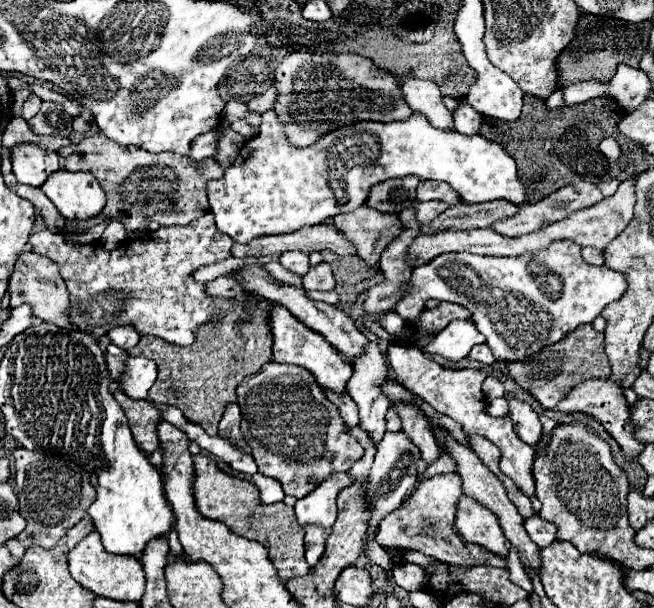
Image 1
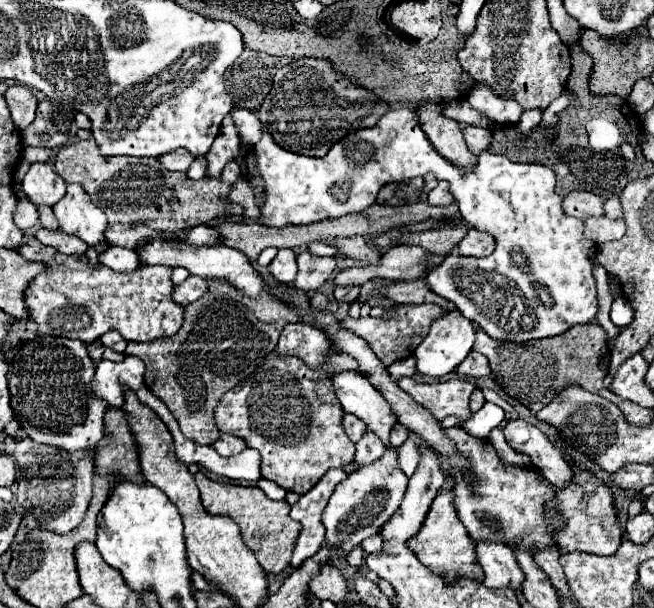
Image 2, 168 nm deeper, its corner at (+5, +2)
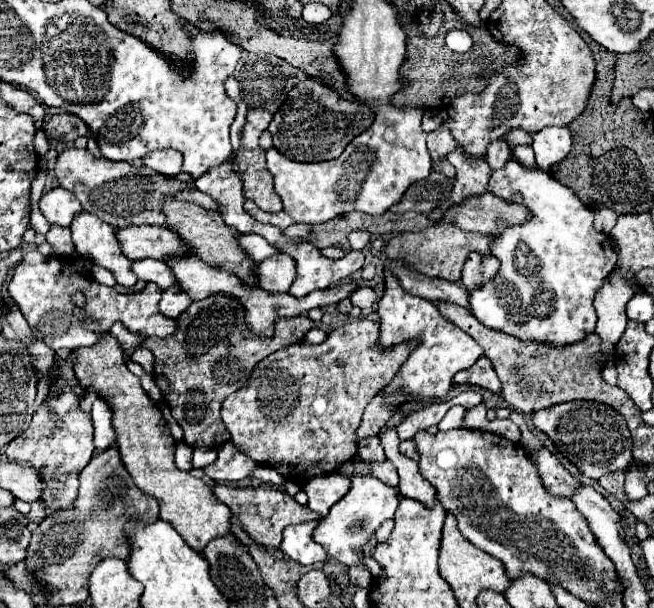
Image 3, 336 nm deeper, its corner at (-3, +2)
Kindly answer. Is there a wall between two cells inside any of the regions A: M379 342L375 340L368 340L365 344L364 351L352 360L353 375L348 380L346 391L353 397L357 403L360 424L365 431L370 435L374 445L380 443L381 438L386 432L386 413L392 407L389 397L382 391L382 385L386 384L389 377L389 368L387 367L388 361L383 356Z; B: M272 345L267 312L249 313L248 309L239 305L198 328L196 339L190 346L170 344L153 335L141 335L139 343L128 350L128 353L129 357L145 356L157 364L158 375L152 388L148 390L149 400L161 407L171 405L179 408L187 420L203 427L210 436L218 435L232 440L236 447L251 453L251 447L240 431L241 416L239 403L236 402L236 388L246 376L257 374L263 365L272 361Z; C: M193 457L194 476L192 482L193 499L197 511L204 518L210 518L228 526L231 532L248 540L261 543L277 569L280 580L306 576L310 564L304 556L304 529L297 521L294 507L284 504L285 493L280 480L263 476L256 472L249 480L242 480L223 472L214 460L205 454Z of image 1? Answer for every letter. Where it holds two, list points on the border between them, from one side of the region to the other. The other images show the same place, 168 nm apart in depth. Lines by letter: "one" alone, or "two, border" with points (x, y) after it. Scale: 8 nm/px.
A: one
B: two, border (235, 401), (231, 401), (222, 411), (222, 416), (217, 426), (218, 434)
C: two, border (251, 481), (257, 489), (258, 500), (261, 503), (267, 504), (282, 501)

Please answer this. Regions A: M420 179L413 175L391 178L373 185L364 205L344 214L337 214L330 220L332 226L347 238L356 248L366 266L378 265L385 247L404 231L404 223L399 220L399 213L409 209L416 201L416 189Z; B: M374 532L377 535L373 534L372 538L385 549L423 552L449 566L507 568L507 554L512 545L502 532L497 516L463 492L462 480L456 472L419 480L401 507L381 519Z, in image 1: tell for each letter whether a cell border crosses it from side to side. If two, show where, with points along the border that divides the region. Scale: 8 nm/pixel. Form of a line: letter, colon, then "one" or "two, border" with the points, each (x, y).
A: two, border (363, 205), (368, 205), (378, 211), (397, 215)
B: two, border (463, 492), (455, 504), (454, 525), (457, 531), (468, 541), (506, 557)

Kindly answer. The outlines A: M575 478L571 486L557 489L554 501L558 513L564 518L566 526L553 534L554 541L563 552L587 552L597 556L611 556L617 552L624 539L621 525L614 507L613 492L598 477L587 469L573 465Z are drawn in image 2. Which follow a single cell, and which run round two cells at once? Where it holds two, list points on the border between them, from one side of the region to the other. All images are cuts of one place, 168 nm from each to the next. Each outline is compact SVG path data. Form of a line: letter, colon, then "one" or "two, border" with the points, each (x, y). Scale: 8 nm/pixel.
A: one

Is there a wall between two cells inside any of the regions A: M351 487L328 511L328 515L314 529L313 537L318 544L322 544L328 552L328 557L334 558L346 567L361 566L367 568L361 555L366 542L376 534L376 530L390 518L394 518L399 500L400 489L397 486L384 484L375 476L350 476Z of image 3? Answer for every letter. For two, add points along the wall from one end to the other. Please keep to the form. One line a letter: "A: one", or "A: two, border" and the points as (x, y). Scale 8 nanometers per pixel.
A: one

